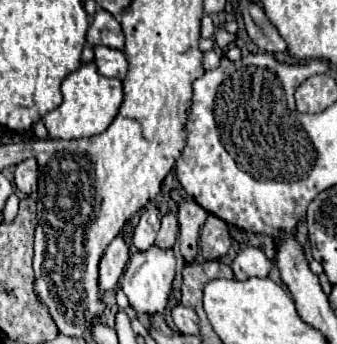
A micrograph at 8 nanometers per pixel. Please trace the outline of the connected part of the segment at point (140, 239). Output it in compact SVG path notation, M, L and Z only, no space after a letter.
M150 207L140 215L140 221L138 221L136 229L134 229L134 239L132 239L136 249L144 251L154 243L156 233L160 229L161 219L162 215L156 207Z

